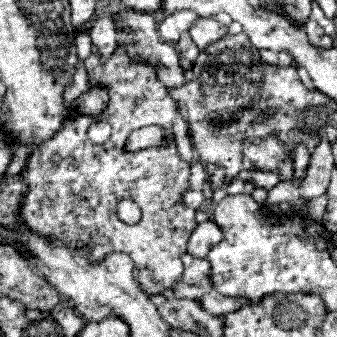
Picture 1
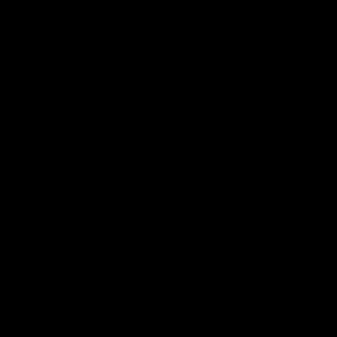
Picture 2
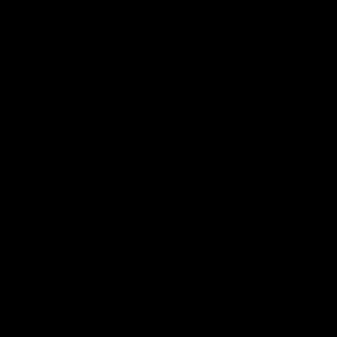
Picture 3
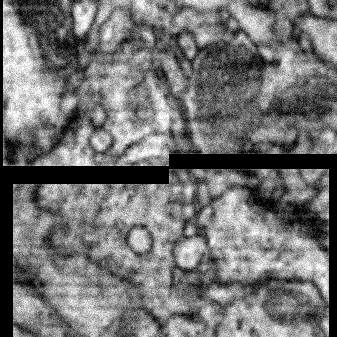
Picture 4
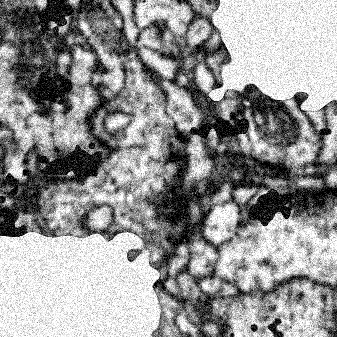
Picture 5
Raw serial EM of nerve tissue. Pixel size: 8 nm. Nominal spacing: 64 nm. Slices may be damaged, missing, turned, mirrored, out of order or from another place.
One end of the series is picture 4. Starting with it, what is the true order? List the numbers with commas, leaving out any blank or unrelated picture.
4, 1, 5

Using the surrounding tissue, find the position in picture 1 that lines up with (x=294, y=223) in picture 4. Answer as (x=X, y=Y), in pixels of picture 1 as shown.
(x=301, y=235)

